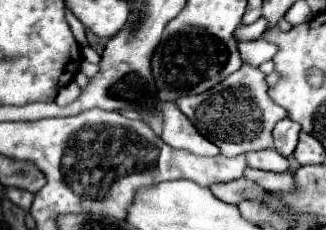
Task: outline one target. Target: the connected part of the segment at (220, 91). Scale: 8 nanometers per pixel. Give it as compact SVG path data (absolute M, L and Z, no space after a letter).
M244 63L236 73L226 77L222 83L204 91L200 95L186 95L176 99L178 109L194 123L194 127L210 139L214 145L220 147L222 155L238 157L248 151L268 149L272 143L272 129L278 121L288 117L288 111L276 105L268 95L266 75L248 63Z

